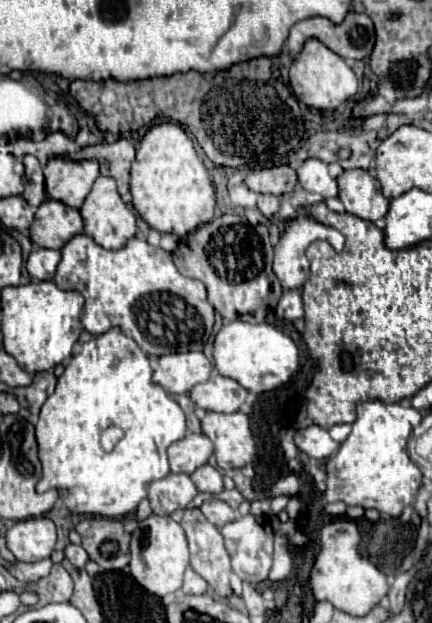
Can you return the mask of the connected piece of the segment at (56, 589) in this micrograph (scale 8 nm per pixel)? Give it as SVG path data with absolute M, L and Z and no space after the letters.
M54 564L50 574L42 580L38 580L34 584L34 588L38 588L38 596L40 596L40 604L52 604L52 602L68 602L72 596L72 578L70 574L62 568L62 564Z

